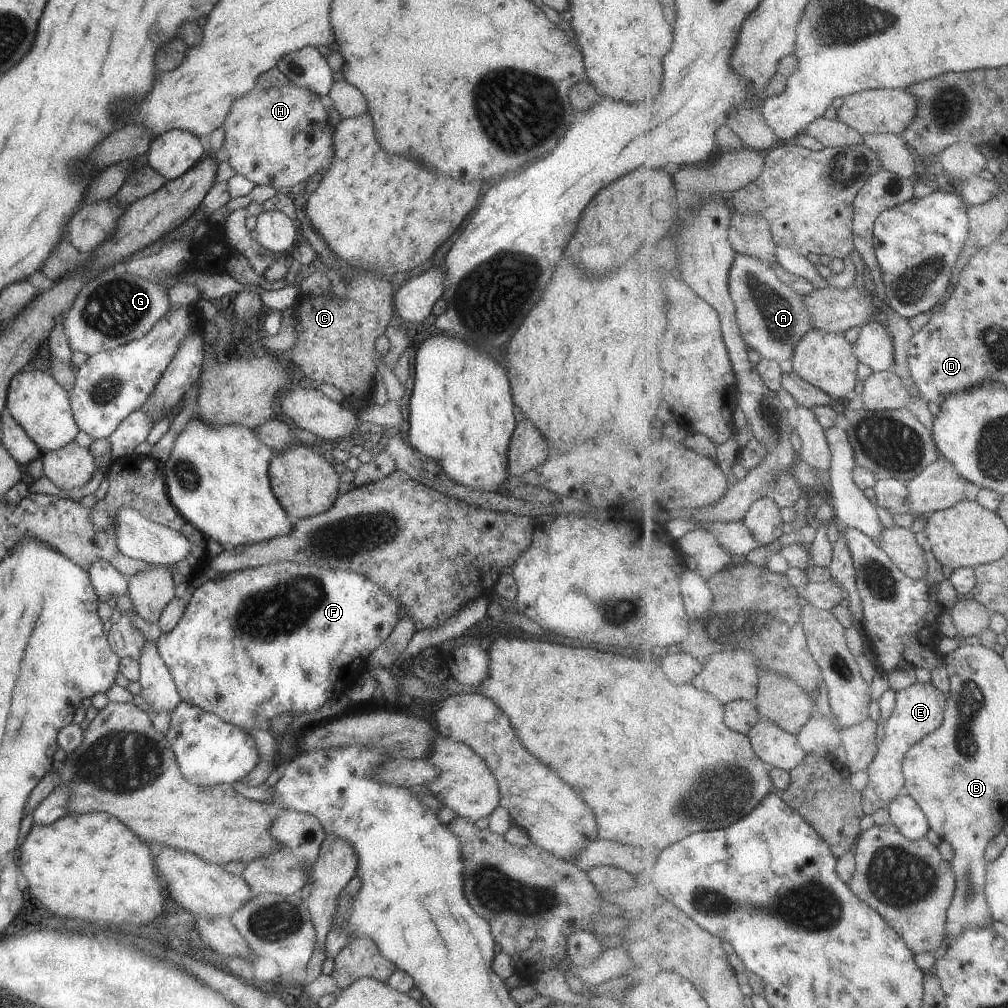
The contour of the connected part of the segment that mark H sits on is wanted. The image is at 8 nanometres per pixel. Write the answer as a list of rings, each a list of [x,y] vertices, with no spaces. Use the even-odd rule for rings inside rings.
[[[293,84],[263,90],[255,87],[234,100],[229,107],[222,122],[224,139],[221,155],[237,174],[254,185],[271,185],[277,192],[285,192],[294,184],[309,180],[314,172],[329,166],[333,145],[327,122],[327,105],[321,96]]]

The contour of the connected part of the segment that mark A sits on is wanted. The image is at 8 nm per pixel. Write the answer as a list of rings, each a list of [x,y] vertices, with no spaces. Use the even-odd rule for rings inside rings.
[[[741,253],[733,261],[729,286],[746,343],[763,359],[792,360],[797,343],[815,328],[814,319],[806,308],[807,292],[797,292],[777,276],[771,265]]]

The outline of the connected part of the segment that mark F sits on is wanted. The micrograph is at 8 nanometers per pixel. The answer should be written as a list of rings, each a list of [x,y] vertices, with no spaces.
[[[289,561],[273,562],[258,567],[249,567],[240,571],[233,571],[224,576],[208,577],[206,582],[197,587],[187,599],[186,607],[179,622],[168,633],[161,633],[156,639],[155,648],[161,660],[165,663],[170,677],[173,679],[180,700],[194,705],[202,711],[218,716],[223,722],[232,724],[241,730],[261,729],[269,730],[270,720],[282,712],[311,712],[317,710],[327,698],[336,698],[349,686],[349,682],[333,682],[331,670],[337,664],[351,664],[355,658],[367,658],[381,640],[393,630],[397,620],[398,604],[381,587],[364,576],[339,568],[322,569],[305,563],[290,563]]]

